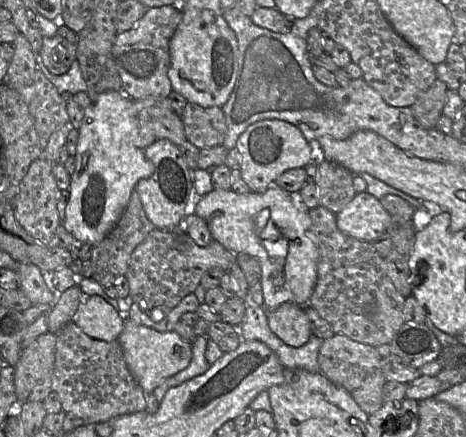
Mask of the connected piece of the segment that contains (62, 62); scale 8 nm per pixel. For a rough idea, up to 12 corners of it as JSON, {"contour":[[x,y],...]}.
{"contour":[[58,21],[38,55],[54,75],[76,60],[78,33]]}

